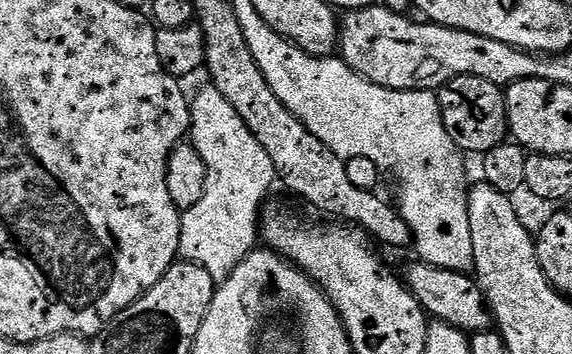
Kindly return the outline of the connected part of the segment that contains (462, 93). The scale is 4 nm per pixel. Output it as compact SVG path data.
M458 76L438 89L441 122L449 130L449 138L464 154L482 154L508 139L507 98L500 85L476 76Z

